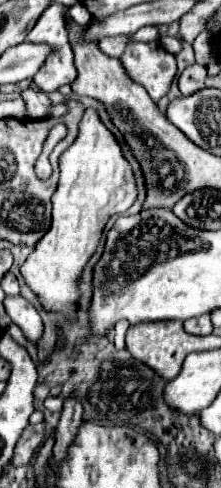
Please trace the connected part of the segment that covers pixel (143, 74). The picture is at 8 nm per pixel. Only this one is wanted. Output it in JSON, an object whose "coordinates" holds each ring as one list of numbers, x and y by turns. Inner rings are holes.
{"coordinates":[[159,41,129,43,121,55,121,63,127,75,143,85,153,101,167,95,169,85,177,73,175,57,167,53]]}

